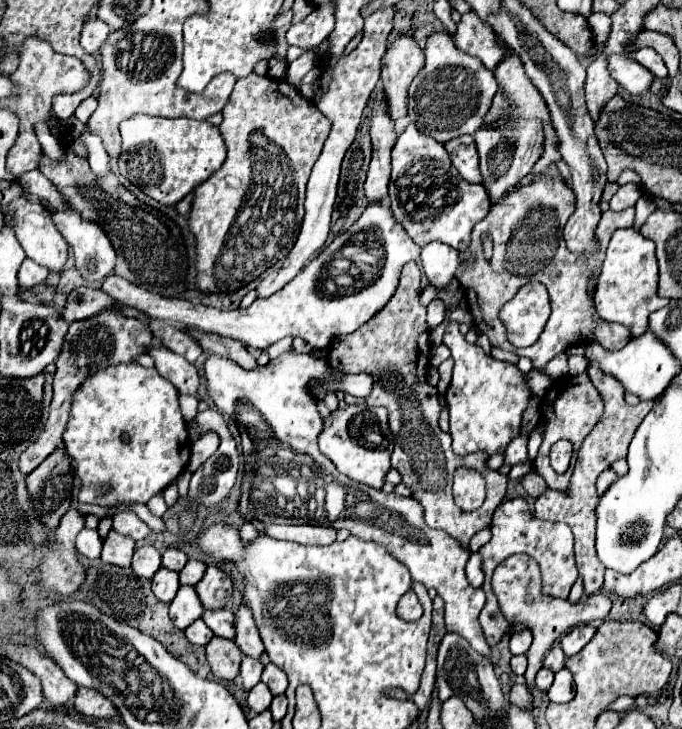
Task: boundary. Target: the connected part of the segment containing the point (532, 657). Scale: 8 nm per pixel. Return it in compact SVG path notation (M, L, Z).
M510 555L506 561L502 561L492 577L492 589L498 597L502 615L506 617L506 621L512 627L526 627L532 631L532 645L528 649L528 669L524 673L526 679L526 687L528 693L534 691L534 679L536 673L542 669L542 659L544 655L550 651L550 647L554 645L554 641L570 627L580 625L580 623L590 623L594 619L604 619L612 607L612 601L606 595L590 595L588 601L580 601L576 605L572 605L568 599L556 599L552 595L544 595L542 593L542 585L540 585L540 569L538 563L534 563L534 559L530 559L528 555Z

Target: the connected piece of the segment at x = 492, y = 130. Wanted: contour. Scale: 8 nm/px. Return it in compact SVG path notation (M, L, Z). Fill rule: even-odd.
M500 119L498 123L494 123L494 127L480 127L474 133L474 139L480 153L482 185L492 203L498 203L512 189L516 189L520 181L530 173L536 159L542 155L542 123L538 123L538 119L514 119L514 123Z

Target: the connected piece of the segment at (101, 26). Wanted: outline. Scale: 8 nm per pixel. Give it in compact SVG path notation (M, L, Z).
M90 17L86 21L86 27L82 29L82 47L90 53L90 55L98 55L102 45L106 43L110 33L110 27L106 27L106 23L102 23L98 17Z

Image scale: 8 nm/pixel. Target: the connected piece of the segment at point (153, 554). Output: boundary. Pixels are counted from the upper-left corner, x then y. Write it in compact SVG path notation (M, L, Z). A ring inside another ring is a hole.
M144 545L144 547L138 547L134 551L134 557L132 557L132 571L140 577L146 577L146 579L152 579L152 575L160 569L160 551L152 545Z

